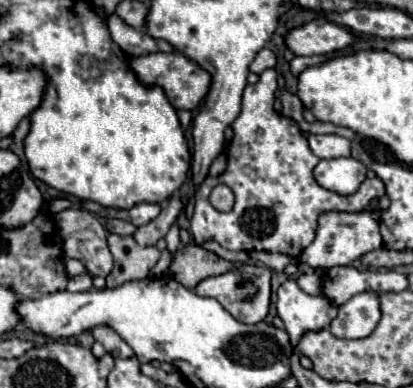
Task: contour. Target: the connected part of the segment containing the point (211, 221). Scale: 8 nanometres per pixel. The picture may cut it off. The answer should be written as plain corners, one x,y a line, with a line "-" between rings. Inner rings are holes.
266,69
258,83
246,85
242,111
232,123
234,137
228,145
228,167
222,175
208,177
204,187
196,191
190,231
198,245
216,241
230,251
270,251
298,259
302,249
314,241
320,213
366,211
372,199
384,195
384,185
378,177
366,177
352,195
338,195
320,187
312,179
318,157
312,155
306,135
292,119
276,113
272,107
276,89
274,69
-
218,183
228,185
236,195
236,203
228,213
216,211
208,201
210,191

